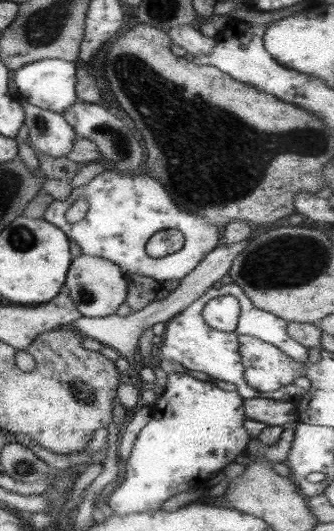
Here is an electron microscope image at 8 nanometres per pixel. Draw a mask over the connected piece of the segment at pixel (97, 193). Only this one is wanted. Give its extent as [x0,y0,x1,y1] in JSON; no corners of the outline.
[42,168,221,284]

